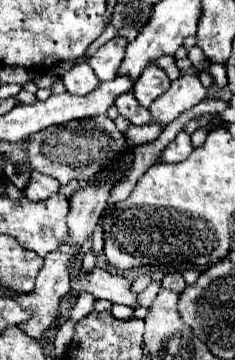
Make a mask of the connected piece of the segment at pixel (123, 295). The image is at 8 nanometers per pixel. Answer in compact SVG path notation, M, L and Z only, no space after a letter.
M75 257L71 259L71 287L81 293L89 291L95 299L109 299L111 303L121 303L135 307L137 305L137 293L131 289L133 281L121 275L113 275L109 271L103 271L99 267L93 269L91 275L85 275L83 271L75 277Z

